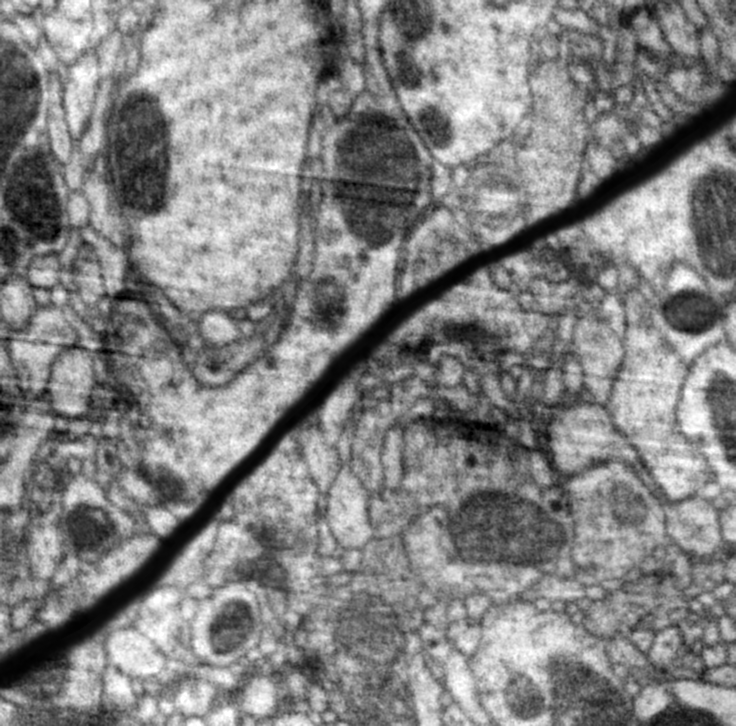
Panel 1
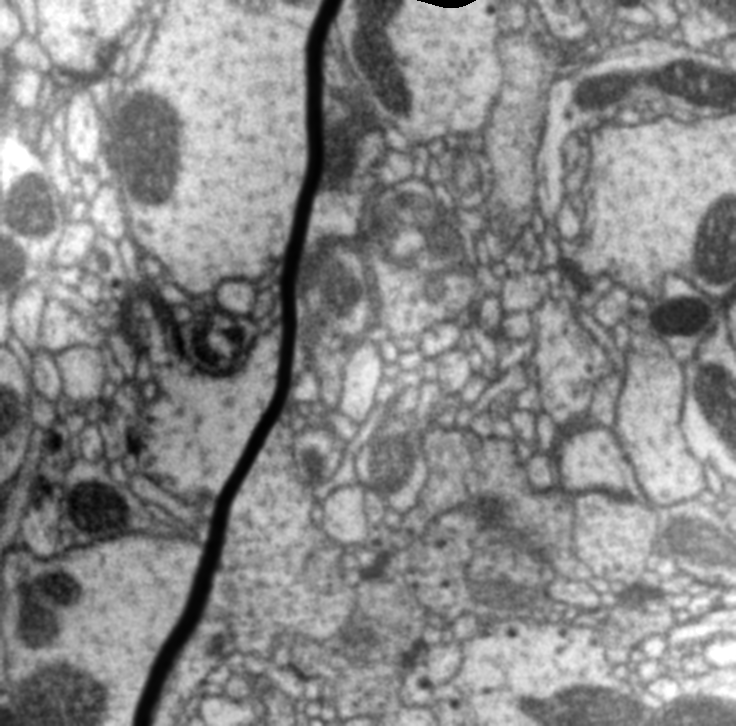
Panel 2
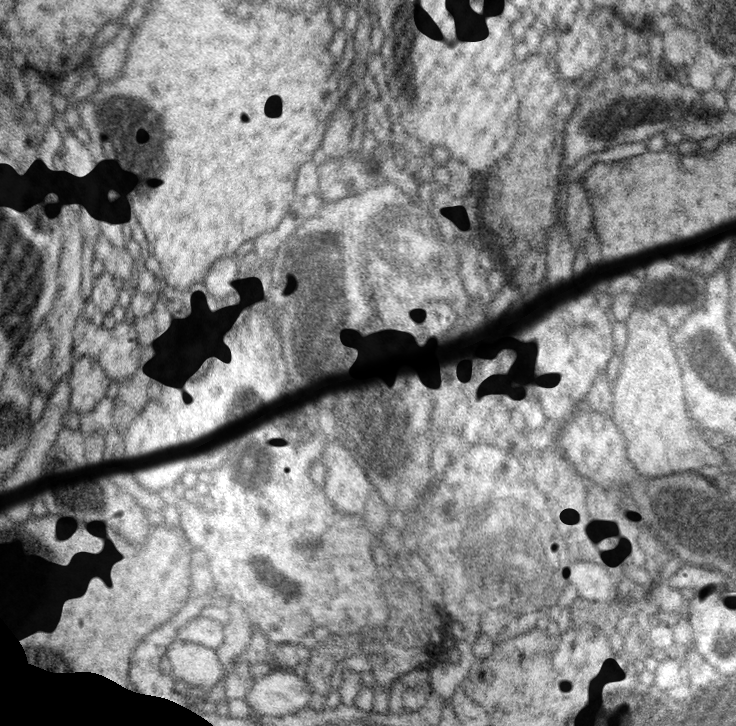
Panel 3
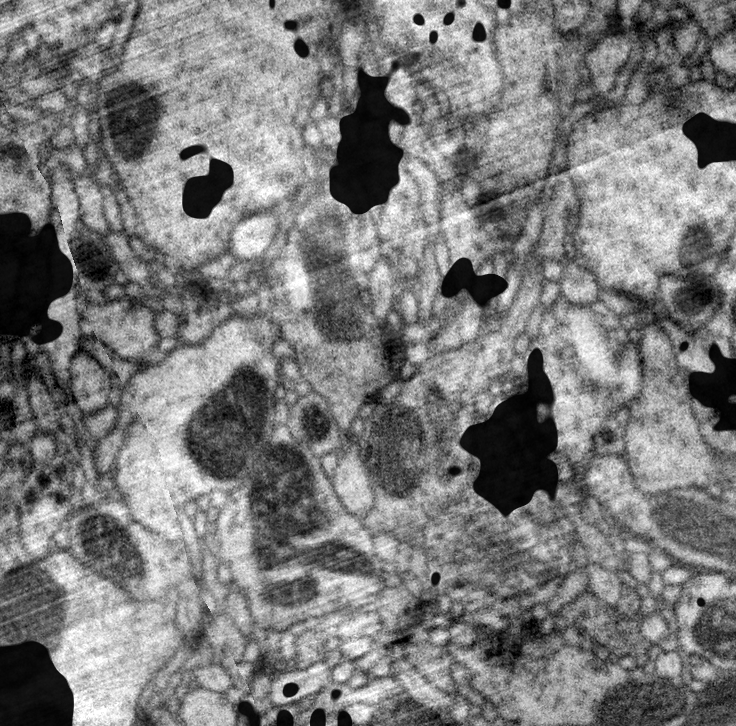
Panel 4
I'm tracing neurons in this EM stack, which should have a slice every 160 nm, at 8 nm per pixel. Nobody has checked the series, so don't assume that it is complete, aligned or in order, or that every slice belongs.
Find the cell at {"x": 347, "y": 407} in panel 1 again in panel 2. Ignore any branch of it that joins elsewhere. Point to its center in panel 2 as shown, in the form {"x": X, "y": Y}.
{"x": 363, "y": 374}

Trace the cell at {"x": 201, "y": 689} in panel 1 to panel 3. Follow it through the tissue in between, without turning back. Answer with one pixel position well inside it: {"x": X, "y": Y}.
{"x": 285, "y": 691}

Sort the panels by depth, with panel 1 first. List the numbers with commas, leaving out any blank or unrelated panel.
1, 2, 3, 4

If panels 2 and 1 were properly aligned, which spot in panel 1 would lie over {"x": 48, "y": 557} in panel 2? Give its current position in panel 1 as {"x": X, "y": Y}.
{"x": 58, "y": 580}

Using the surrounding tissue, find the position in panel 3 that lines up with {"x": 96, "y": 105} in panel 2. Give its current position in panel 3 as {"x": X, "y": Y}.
{"x": 76, "y": 101}

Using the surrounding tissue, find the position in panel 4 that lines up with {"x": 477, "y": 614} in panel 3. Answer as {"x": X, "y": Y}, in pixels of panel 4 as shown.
{"x": 465, "y": 598}

